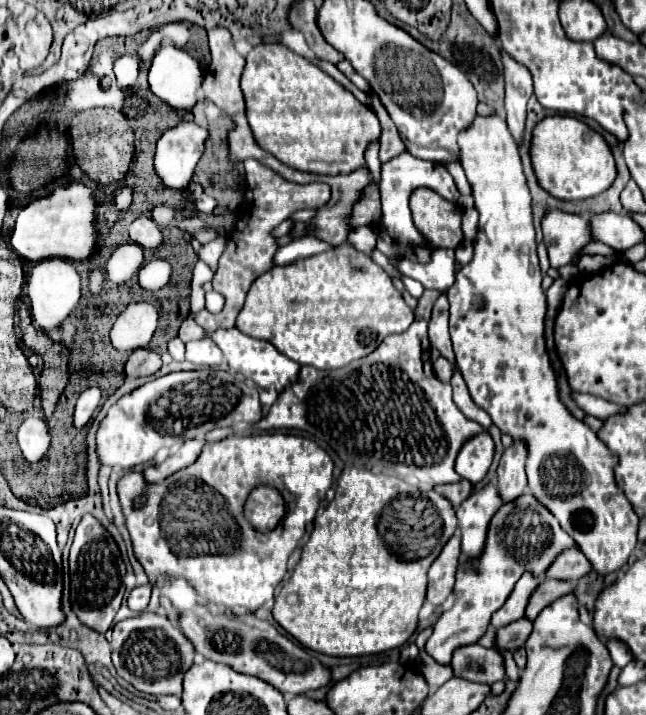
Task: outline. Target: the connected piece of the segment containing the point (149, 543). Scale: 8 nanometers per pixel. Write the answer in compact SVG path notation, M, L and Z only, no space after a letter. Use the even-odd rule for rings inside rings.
M276 432L272 434L249 436L229 436L229 438L219 440L219 442L209 442L209 444L205 444L201 456L199 456L191 466L187 466L187 468L183 468L183 470L171 474L167 480L163 480L163 482L159 482L159 484L151 484L151 488L147 488L147 484L143 484L143 474L141 474L141 472L129 472L129 474L125 474L125 476L119 480L117 492L119 492L119 500L121 500L121 506L123 506L125 520L127 520L127 528L129 528L131 540L133 540L135 556L137 556L137 560L143 564L143 568L145 568L145 572L147 572L147 576L149 576L151 580L155 580L157 574L183 576L183 578L187 578L187 580L193 584L193 588L199 592L201 598L205 598L205 600L209 600L209 602L215 602L215 604L225 604L227 608L231 608L231 606L243 606L243 608L255 612L259 606L263 606L267 600L273 598L275 586L283 580L283 576L285 576L285 572L287 572L287 558L289 558L289 554L297 548L297 542L299 542L301 536L305 534L305 526L307 526L309 522L313 522L315 512L317 512L317 508L319 508L319 502L325 498L325 494L327 494L327 490L331 488L331 484L333 484L333 460L329 458L329 454L327 454L323 448L319 448L315 442L311 442L311 440L307 440L307 438ZM259 484L269 484L269 486L277 488L277 490L283 494L285 502L287 502L287 512L285 512L283 520L281 520L279 526L277 526L275 530L271 530L269 534L259 534L259 532L255 532L255 530L251 528L251 524L243 518L243 506L239 506L239 502L245 502L247 494L249 494L255 486L259 486ZM143 488L147 488L147 500L143 502L141 508L135 508L135 504L131 504L131 500L135 500L135 496L139 496L139 492L143 492Z

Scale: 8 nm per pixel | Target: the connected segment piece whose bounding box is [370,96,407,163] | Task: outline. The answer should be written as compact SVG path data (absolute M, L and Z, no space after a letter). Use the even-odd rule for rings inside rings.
M372 96L370 99L382 128L380 135L379 158L382 163L385 163L391 160L391 158L407 151L407 149L399 136L399 132L394 122L391 120L387 110L381 104L379 98L377 96ZM381 138L385 138L385 140L381 142Z

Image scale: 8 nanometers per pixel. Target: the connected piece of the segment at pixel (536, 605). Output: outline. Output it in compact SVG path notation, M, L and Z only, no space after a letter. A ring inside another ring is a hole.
M553 578L545 580L545 582L539 584L539 588L535 588L535 592L531 594L531 600L529 600L527 608L525 608L525 618L527 618L527 620L535 620L537 614L539 614L547 604L551 604L553 600L557 600L559 596L563 596L563 594L567 594L567 592L571 592L571 590L573 590L573 584L569 584L569 582L561 582L561 580L553 580Z

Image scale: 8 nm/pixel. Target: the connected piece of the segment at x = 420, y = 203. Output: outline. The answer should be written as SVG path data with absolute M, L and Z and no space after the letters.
M417 188L411 196L411 214L413 224L423 232L425 242L431 250L437 248L457 248L463 240L461 234L461 216L457 204L443 200L437 192L429 188Z

